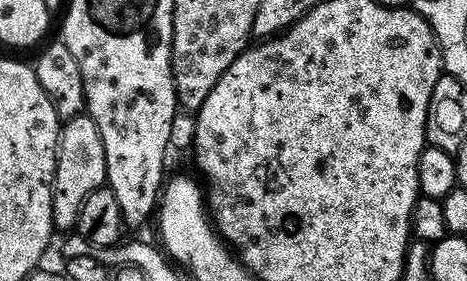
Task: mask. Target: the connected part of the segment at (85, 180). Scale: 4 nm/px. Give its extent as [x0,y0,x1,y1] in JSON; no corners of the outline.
[51,114,107,230]

